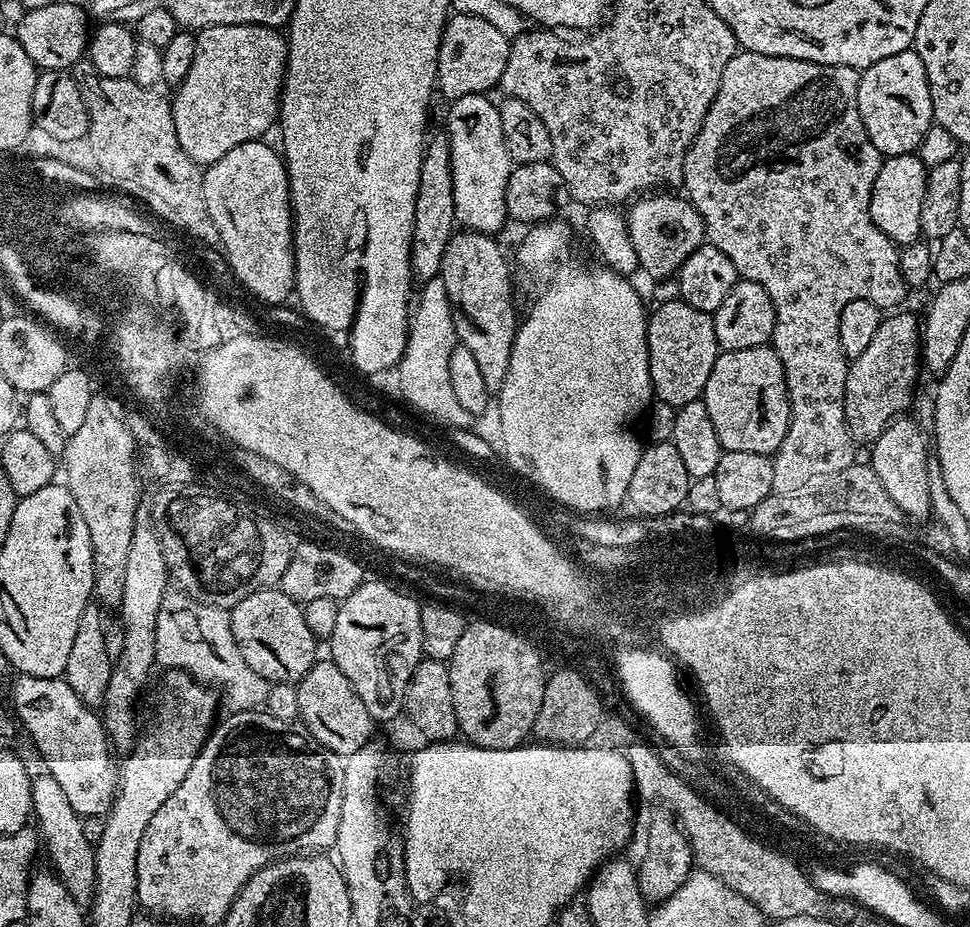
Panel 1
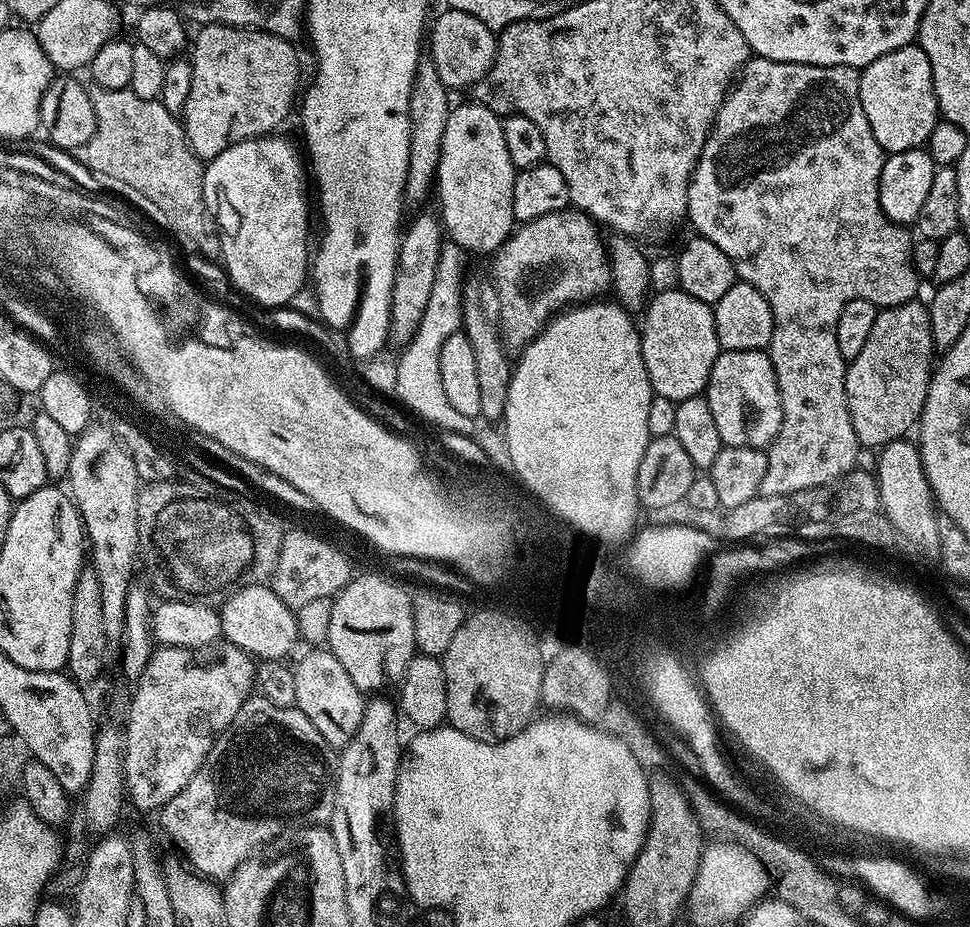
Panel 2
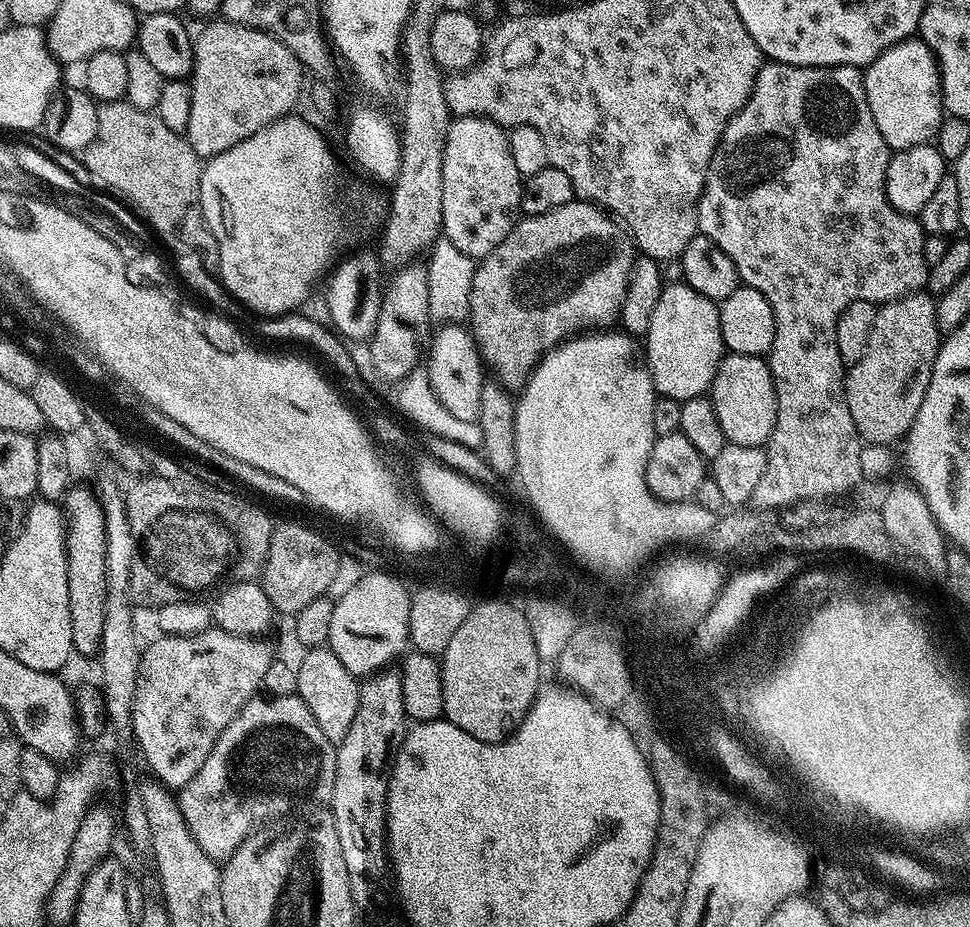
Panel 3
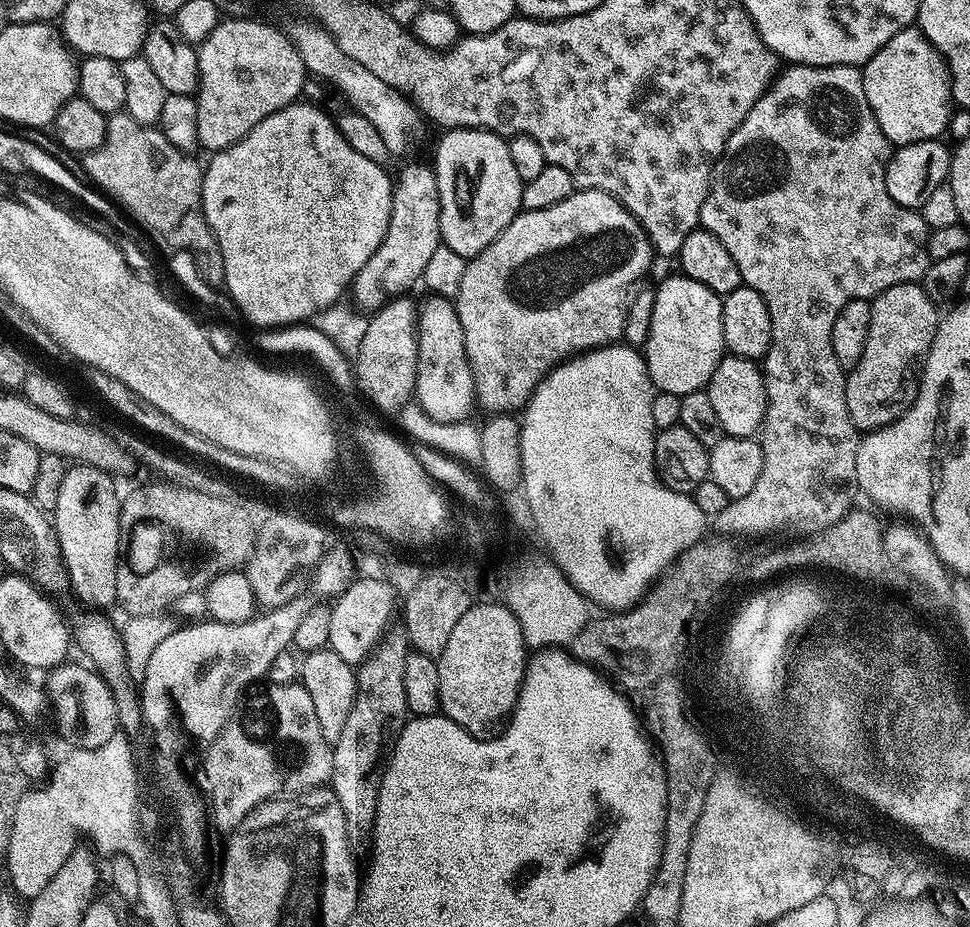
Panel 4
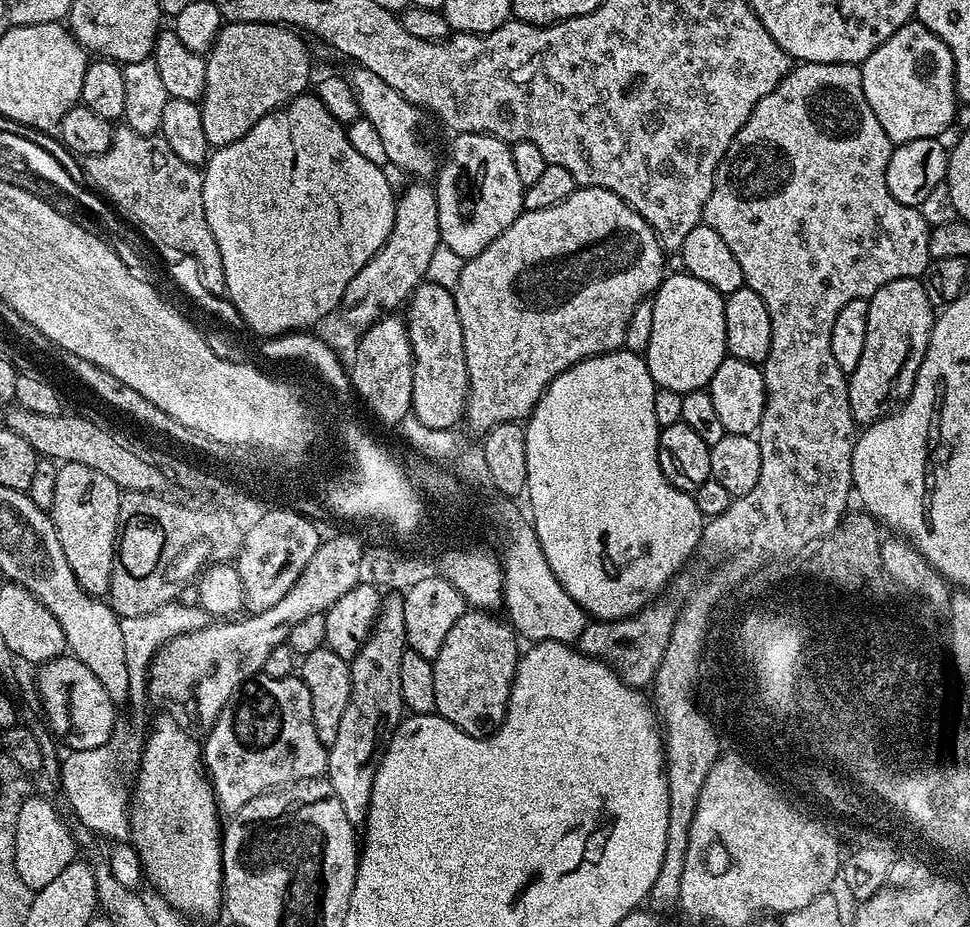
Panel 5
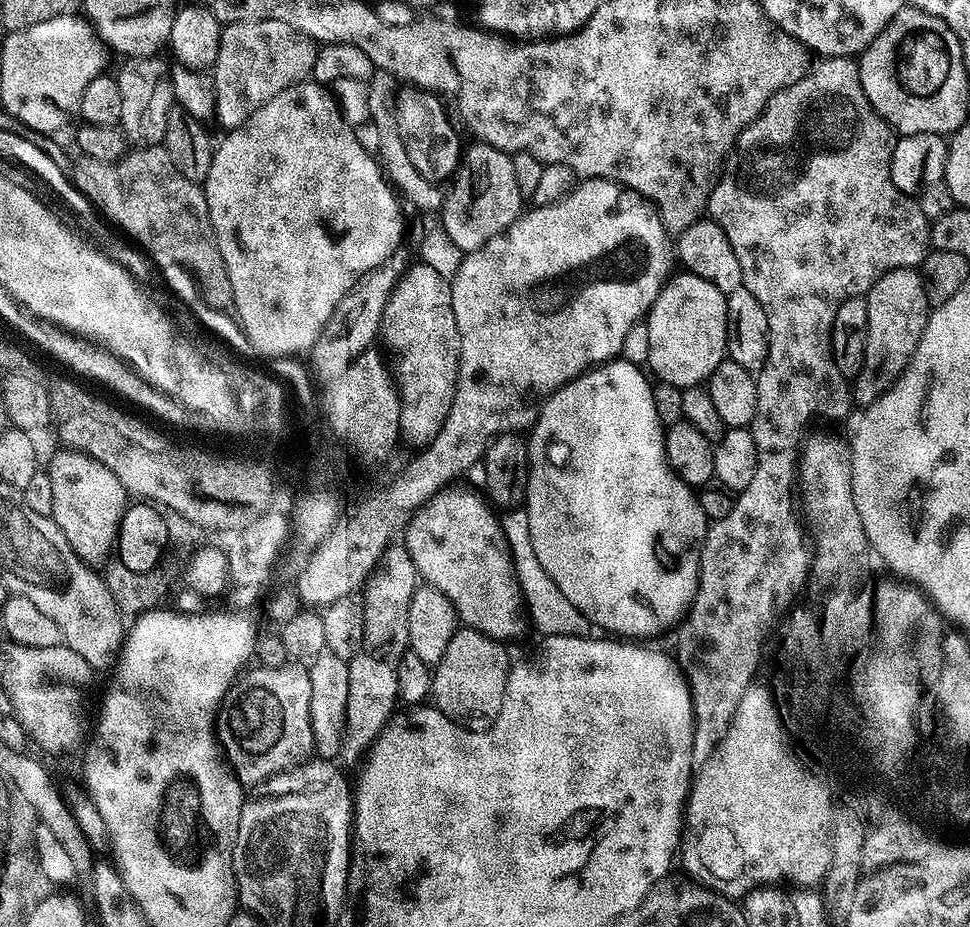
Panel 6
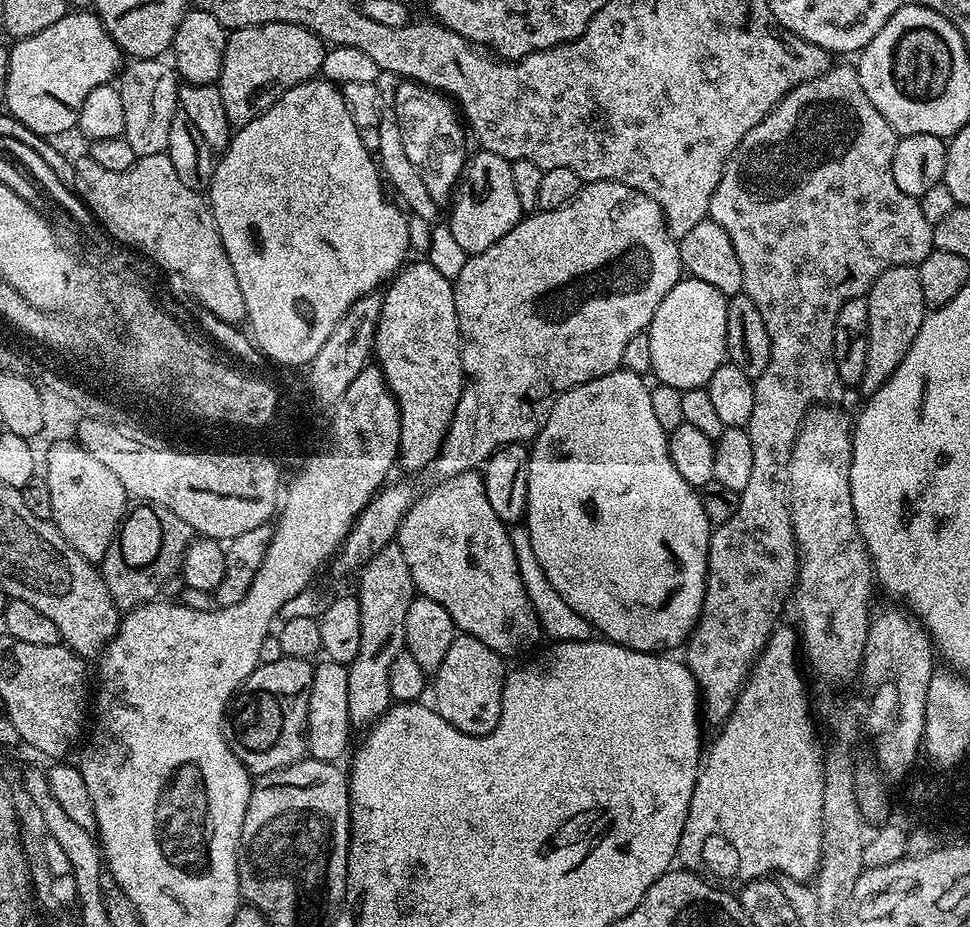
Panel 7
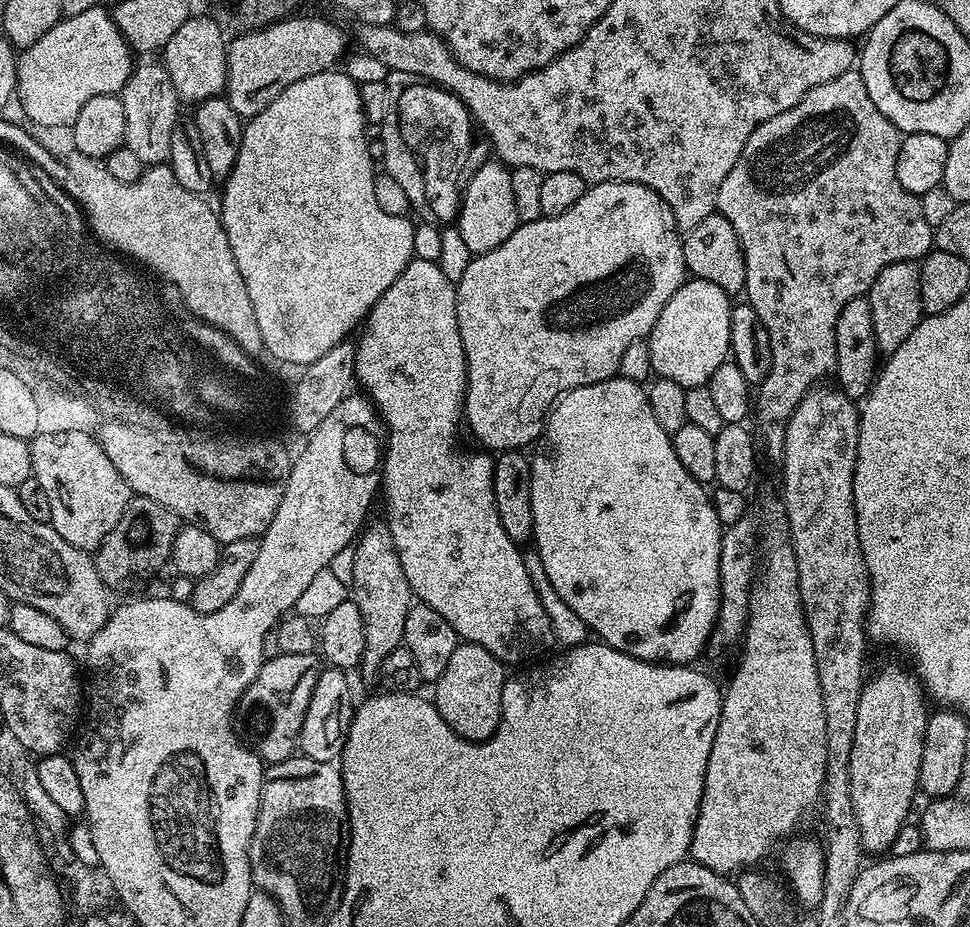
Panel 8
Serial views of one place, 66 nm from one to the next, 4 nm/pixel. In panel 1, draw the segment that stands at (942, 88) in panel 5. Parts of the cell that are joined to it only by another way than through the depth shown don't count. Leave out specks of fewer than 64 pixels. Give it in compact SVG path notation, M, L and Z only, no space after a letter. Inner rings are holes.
M914 50L902 54L890 54L890 58L882 58L882 62L874 62L874 66L860 72L858 82L858 110L862 122L866 126L866 134L870 142L880 151L881 157L906 156L919 149L926 130L932 127L932 99L930 86L926 78L926 66L922 66L922 58Z

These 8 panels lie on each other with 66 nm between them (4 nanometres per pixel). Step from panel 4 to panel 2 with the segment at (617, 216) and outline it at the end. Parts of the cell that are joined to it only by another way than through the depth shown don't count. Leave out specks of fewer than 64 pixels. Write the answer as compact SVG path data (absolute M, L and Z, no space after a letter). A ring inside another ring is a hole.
M565 210L563 212L555 212L554 214L546 214L537 220L521 223L519 227L513 231L512 235L509 236L508 241L504 243L501 248L496 249L494 255L491 257L491 260L493 259L492 288L496 291L496 304L500 307L500 316L498 315L499 331L505 345L507 345L509 349L513 350L513 348L516 348L515 350L523 350L538 333L543 332L553 316L565 311L569 306L579 306L585 302L595 301L597 298L603 297L600 295L602 295L604 291L606 293L609 291L612 283L612 265L610 263L610 253L606 247L605 237L600 237L599 230L601 231L597 221L593 220L592 217L588 216L585 212Z

